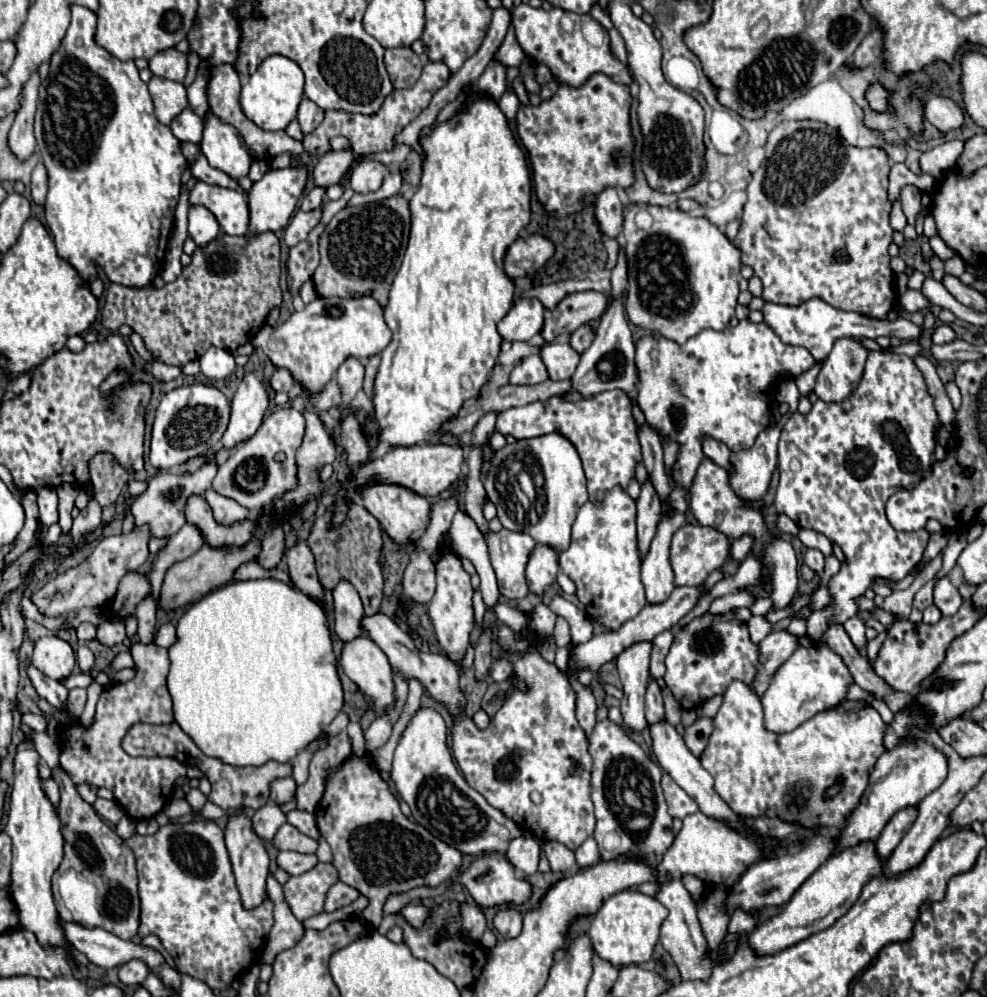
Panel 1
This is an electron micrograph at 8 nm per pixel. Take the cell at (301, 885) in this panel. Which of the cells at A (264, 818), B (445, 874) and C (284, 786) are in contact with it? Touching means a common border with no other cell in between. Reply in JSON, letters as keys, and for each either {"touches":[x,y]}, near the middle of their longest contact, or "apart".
{"A":"apart","B":{"touches":[336,870]},"C":"apart"}

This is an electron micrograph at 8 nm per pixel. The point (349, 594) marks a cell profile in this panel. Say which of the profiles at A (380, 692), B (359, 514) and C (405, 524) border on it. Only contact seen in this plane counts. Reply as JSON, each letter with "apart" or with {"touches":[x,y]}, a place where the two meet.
{"A":{"touches":[354,638]},"B":{"touches":[355,589]},"C":"apart"}

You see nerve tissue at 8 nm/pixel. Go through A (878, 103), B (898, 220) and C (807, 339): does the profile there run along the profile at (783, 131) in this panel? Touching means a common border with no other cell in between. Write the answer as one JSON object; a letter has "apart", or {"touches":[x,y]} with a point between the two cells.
{"A":"apart","B":{"touches":[888,218]},"C":{"touches":[829,305]}}

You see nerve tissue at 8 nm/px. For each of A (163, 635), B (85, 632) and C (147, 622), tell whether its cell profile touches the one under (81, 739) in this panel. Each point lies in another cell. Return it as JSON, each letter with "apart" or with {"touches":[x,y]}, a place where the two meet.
{"A":{"touches":[160,645]},"B":"apart","C":{"touches":[143,642]}}

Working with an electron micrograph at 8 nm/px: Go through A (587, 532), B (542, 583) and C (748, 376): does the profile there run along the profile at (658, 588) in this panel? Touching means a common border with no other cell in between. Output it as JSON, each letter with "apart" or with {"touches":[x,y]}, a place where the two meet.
{"A":{"touches":[642,583]},"B":"apart","C":{"touches":[681,487]}}

